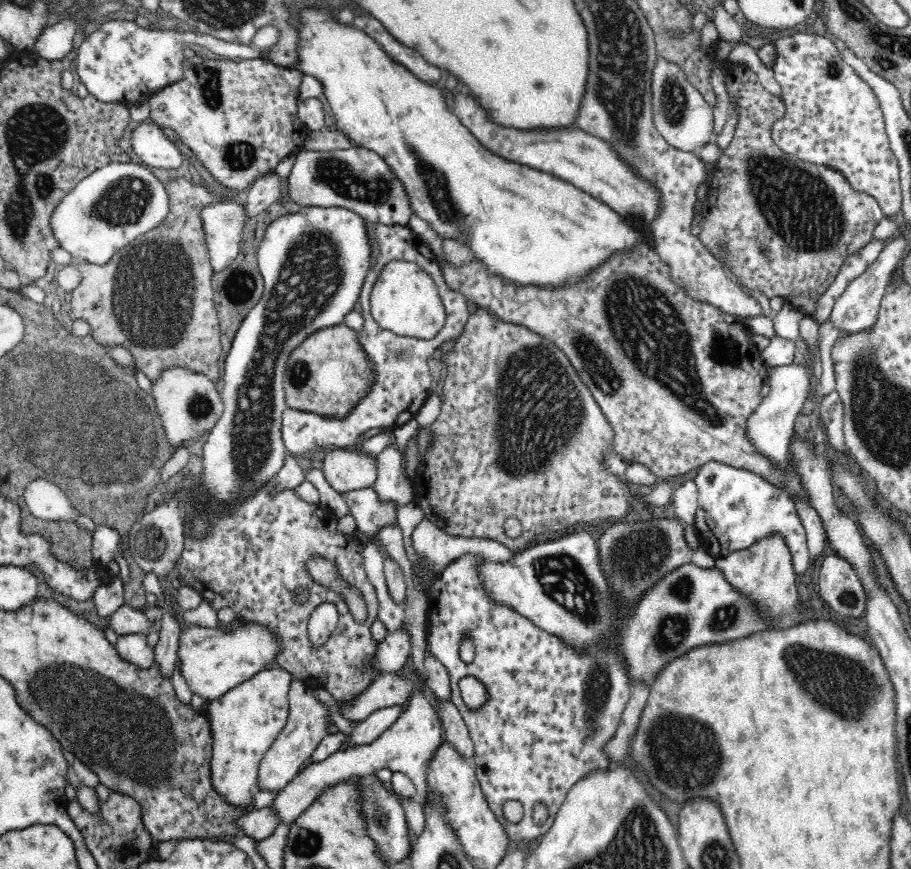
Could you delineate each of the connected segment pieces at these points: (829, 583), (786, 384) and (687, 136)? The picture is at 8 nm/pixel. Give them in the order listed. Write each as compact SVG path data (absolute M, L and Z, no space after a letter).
M833 551L826 554L819 573L819 590L821 598L826 601L829 606L841 615L850 616L853 621L867 610L869 596L865 589L863 579L860 578L855 567L848 562L846 558L838 555Z
M786 366L770 369L771 392L767 394L766 401L759 406L759 409L755 410L754 417L750 420L750 431L755 445L759 447L759 450L763 450L764 454L770 454L771 458L784 458L792 437L794 416L804 407L805 399L811 399L809 396L809 368L811 367Z
M659 56L651 74L653 123L659 133L677 149L694 151L714 141L713 108L704 95L688 80L687 71L678 62Z

